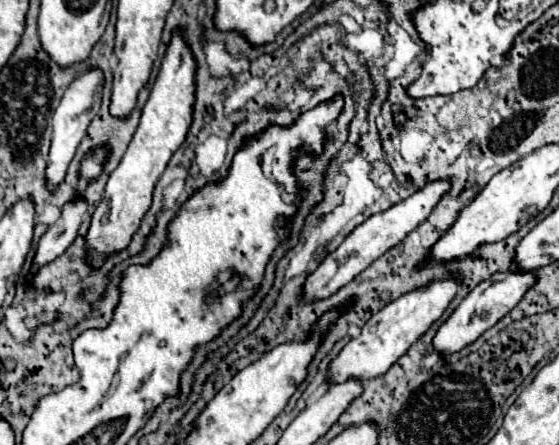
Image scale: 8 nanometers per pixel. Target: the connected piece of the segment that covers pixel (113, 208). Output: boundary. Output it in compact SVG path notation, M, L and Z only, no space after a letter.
M176 28L172 34L172 40L168 44L166 56L162 60L160 72L156 76L156 82L150 90L148 102L142 108L140 124L134 132L134 138L128 144L128 150L124 154L122 162L110 174L110 178L106 182L104 198L92 216L92 226L88 232L88 256L90 256L90 262L94 268L102 266L102 262L108 254L120 252L130 244L132 234L138 230L144 212L152 204L152 190L154 190L158 178L162 176L172 154L186 140L186 132L192 122L196 70L198 70L198 66L192 56L192 50L184 42L182 30Z

